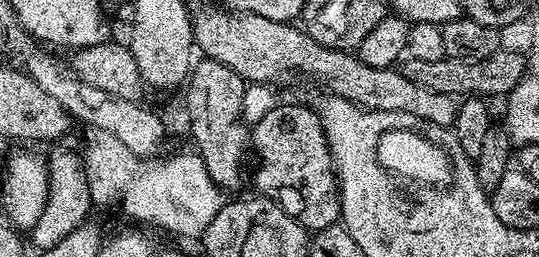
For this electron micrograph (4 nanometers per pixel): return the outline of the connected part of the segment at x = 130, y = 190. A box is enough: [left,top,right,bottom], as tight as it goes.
[81,131,224,238]

